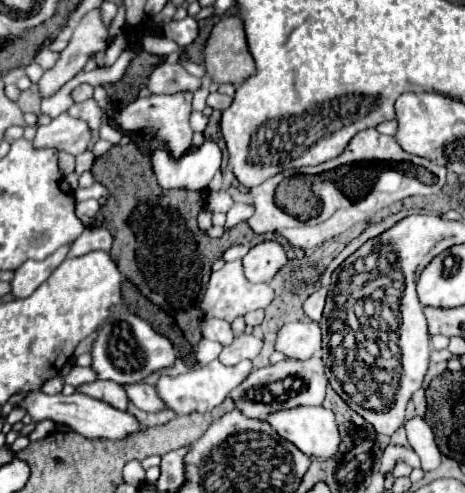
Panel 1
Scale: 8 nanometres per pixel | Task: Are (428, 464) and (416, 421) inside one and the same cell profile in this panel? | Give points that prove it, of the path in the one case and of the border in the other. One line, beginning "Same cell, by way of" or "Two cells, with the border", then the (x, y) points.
Same cell, by way of (425, 443)

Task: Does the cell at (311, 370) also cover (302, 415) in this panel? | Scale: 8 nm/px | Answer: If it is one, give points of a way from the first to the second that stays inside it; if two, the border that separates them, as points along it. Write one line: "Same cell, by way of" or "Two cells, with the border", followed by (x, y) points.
Two cells, with the border (265, 421), (265, 418), (267, 418), (267, 416), (269, 414), (272, 414), (273, 412), (290, 410), (291, 408), (296, 408), (297, 406), (322, 405)

